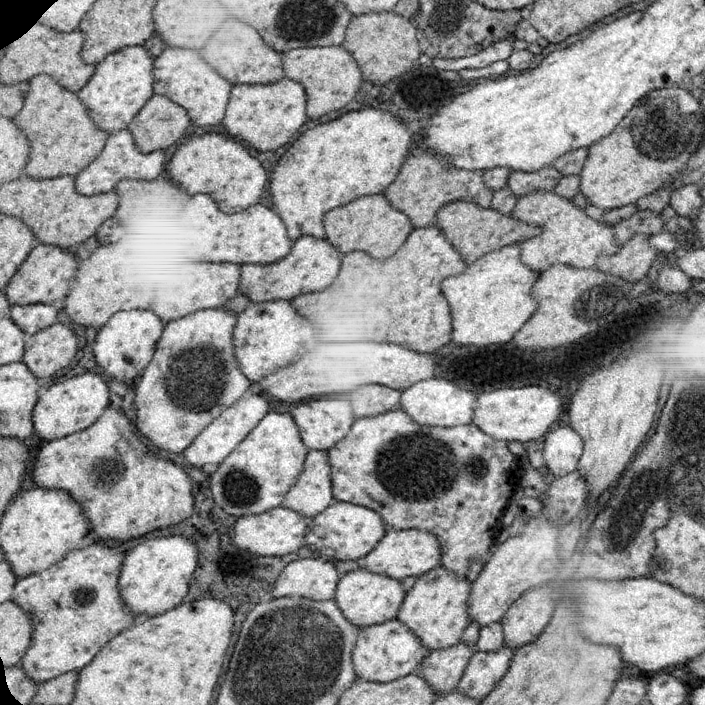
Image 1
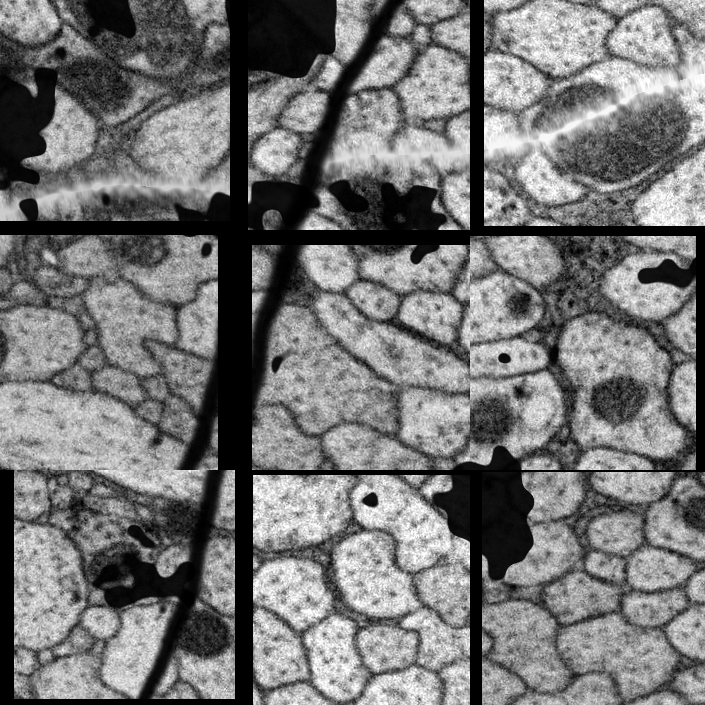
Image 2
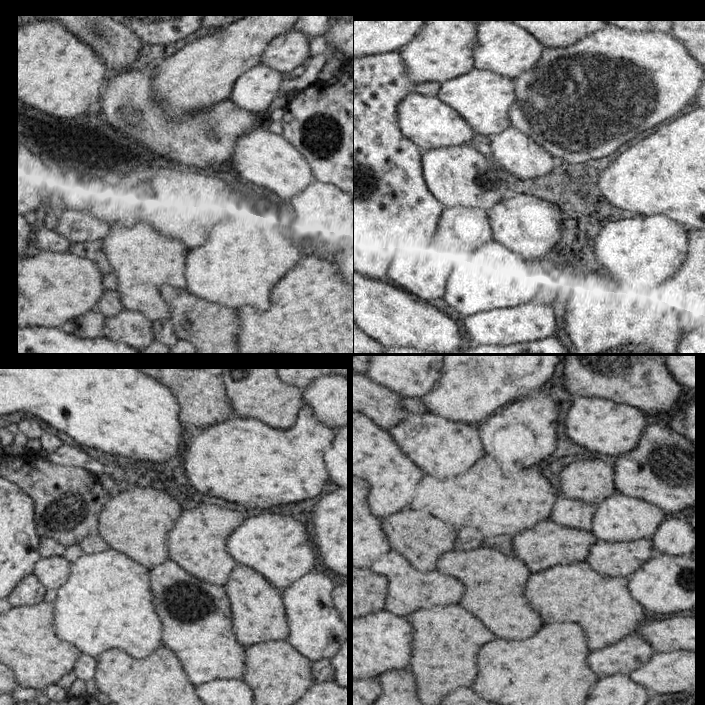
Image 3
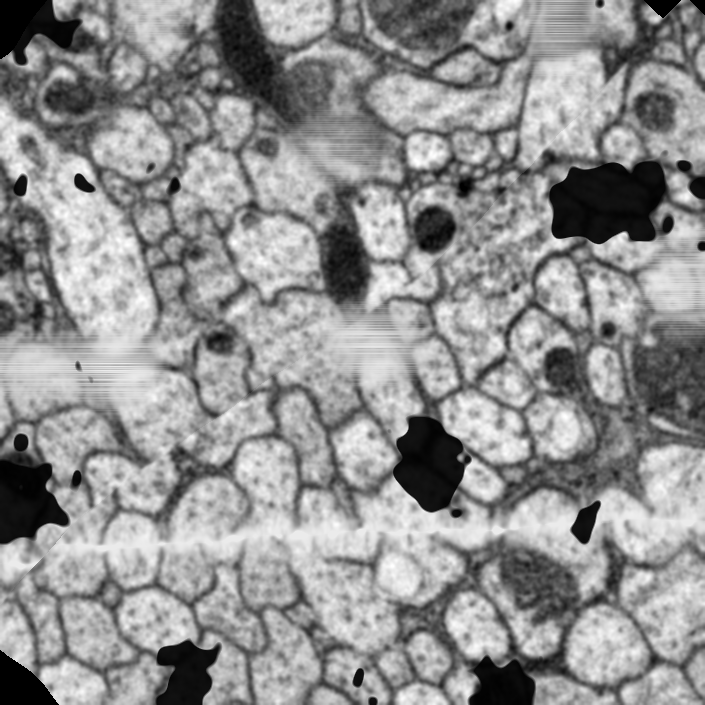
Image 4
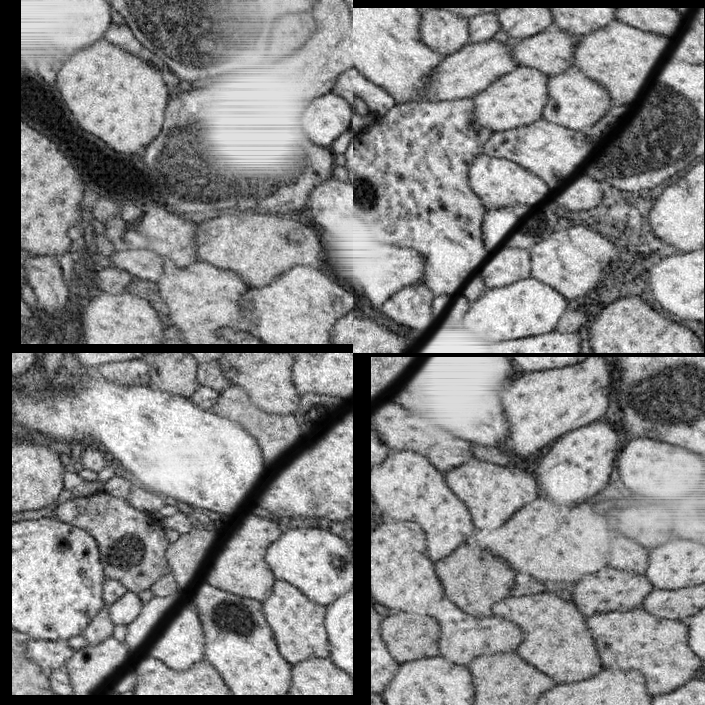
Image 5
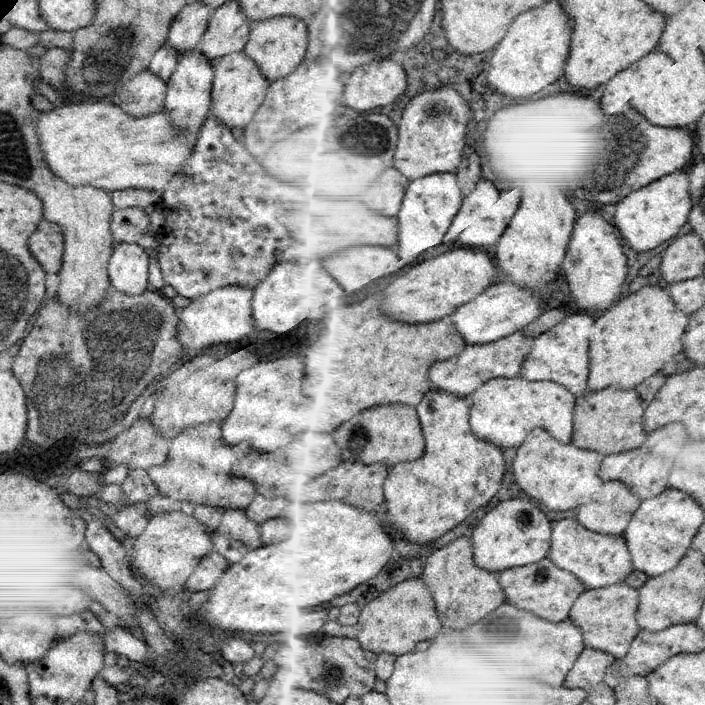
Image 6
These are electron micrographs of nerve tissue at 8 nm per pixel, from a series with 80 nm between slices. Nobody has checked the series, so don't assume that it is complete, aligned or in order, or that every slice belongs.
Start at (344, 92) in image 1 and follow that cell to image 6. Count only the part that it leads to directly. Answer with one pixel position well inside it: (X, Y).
(465, 592)

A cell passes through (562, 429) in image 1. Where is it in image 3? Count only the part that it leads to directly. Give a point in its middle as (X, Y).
(257, 89)

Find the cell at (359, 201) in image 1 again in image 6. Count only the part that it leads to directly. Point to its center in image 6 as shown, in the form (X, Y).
(391, 432)

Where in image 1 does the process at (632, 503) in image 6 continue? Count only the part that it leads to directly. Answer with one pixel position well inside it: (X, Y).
(158, 124)

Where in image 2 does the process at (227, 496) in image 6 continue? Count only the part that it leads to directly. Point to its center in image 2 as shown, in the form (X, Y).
(126, 318)

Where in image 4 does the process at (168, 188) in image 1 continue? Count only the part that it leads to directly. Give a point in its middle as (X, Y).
(265, 580)

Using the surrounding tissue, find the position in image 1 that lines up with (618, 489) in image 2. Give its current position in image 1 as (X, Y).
(68, 392)

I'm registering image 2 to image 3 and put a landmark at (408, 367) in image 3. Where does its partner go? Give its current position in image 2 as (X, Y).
(446, 430)

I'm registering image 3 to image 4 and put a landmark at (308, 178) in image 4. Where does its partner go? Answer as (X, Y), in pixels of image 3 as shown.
(198, 190)

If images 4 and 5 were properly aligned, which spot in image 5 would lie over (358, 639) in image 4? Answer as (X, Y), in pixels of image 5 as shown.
(578, 561)

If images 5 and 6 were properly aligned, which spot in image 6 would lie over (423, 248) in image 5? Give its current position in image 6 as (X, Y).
(286, 264)

